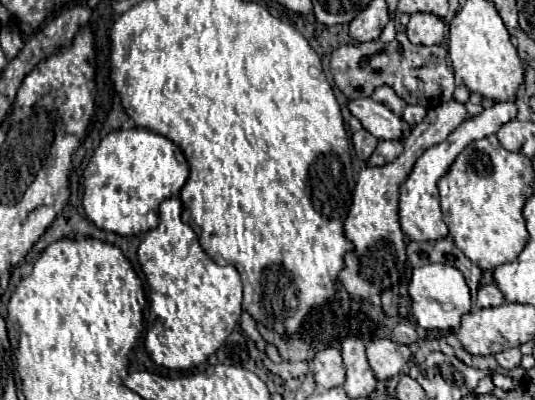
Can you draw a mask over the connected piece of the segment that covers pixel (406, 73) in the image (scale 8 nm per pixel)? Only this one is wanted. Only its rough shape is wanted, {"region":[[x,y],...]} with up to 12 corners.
{"region":[[347,43],[335,85],[371,97],[389,85],[411,105],[449,101],[455,77],[441,45]]}

